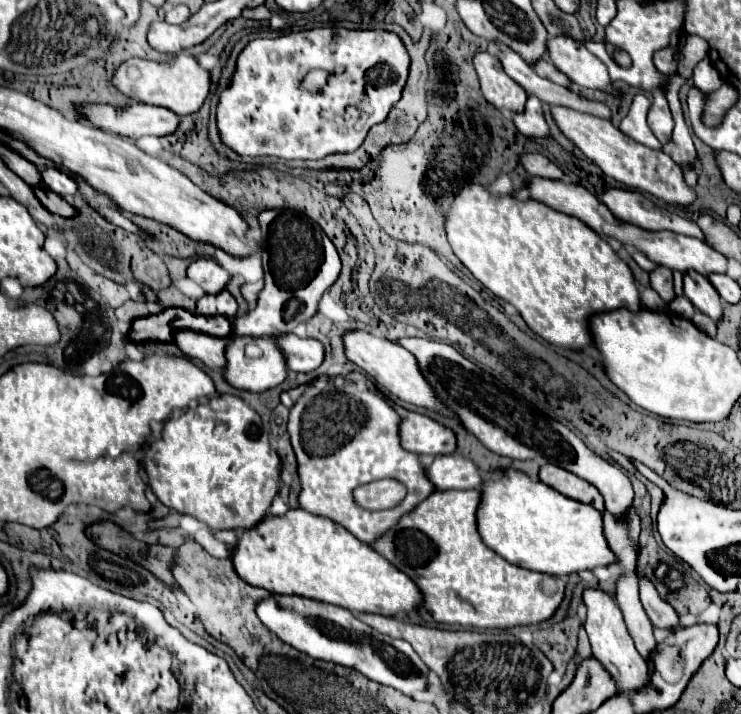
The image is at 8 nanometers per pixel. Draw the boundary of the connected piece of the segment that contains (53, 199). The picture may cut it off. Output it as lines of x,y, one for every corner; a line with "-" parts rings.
34,188
34,192
36,192
38,200
40,200
40,202
42,202
42,204
52,212
52,214
62,216
62,218
72,218
72,216
78,214
76,208
74,208
72,204
68,204
62,196
50,192
48,188

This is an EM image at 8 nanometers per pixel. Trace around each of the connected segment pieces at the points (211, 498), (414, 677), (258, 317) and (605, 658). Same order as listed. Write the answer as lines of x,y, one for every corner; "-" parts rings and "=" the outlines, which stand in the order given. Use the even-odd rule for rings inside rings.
214,396
208,404
200,404
196,410
186,410
180,418
164,424
162,438
146,450
144,468
150,488
162,504
168,508
190,514
196,520
208,524
212,532
218,530
248,530
266,518
272,500
278,494
280,456
270,448
268,432
256,410
252,410
238,396
=
274,594
262,600
256,606
256,612
264,626
272,630
280,640
316,660
326,660
354,668
370,680
380,682
384,686
392,686
406,696
416,696
428,688
428,674
432,670
420,660
420,656
408,642
376,632
374,628
360,622
346,608
324,604
318,600
308,600
302,596
=
270,208
258,214
258,222
266,228
262,244
262,266
264,266
264,288
258,304
244,318
234,318
236,336
280,336
292,332
300,322
310,320
322,294
340,276
340,256
332,240
324,230
306,214
286,208
=
586,590
584,604
588,608
584,628
592,644
592,656
600,660
600,664
604,664
604,670
608,670
608,674
616,680
617,694
643,688
650,681
650,668
648,668
648,662
634,648
634,642
626,630
626,624
616,600
602,590

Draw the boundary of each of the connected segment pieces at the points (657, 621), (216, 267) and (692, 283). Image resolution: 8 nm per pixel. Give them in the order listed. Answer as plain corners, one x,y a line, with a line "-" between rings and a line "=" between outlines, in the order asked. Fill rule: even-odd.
640,578
640,600
642,600
642,606
644,606
650,622
654,624
654,628
676,630
680,626
678,612
666,600
660,600
654,584
646,578
=
212,258
194,260
188,268
188,278
198,282
208,294
218,294
230,282
230,274
=
684,272
684,294
700,312
708,314
712,320
718,322
722,318
720,296
716,296
716,288
712,288
712,284
708,284
706,276
700,276
700,272

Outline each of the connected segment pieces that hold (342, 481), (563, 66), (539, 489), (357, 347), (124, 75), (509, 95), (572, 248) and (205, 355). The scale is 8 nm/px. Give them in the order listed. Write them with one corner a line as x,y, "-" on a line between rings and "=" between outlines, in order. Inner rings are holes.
362,374
352,376
352,380
342,376
318,376
314,382
306,384
304,394
290,408
288,434
298,458
302,482
300,506
306,512
334,520
362,542
374,544
392,524
398,524
400,516
412,512
436,488
428,476
424,476
424,466
418,456
404,450
400,444
400,416
390,402
368,384
368,378
-
380,478
400,480
408,490
406,498
388,510
362,510
354,502
352,490
=
566,36
552,38
548,40
548,56
552,64
574,84
588,90
600,90
616,98
622,96
622,92
612,86
606,66
594,54
590,54
582,42
=
506,470
504,478
496,482
484,482
482,486
482,502
478,510
478,530
482,540
498,552
502,558
516,566
524,566
528,570
554,574
554,576
570,576
580,570
594,570
596,566
610,566
616,560
614,552
608,548
608,542
602,532
602,516
596,508
582,504
578,500
566,498
556,492
548,484
540,480
530,480
524,472
=
348,330
342,336
342,342
344,342
346,358
350,362
354,362
372,380
376,380
376,384
380,384
384,390
392,392
394,396
402,398
404,402
410,402
410,404
416,404
416,406
424,406
424,408
442,412
446,416
452,416
452,412
436,398
434,390
428,386
426,378
420,374
416,358
406,348
402,348
396,342
384,340
384,338
376,338
376,336
368,334
368,332
364,332
364,330
=
186,52
176,56
170,64
146,62
146,60
138,60
138,58
128,60
114,74
116,88
120,92
124,92
126,96
130,96
134,100
140,100
140,102
146,102
146,104
170,108
178,116
186,116
186,114
192,114
196,110
200,110
202,102
208,98
210,82
212,82
210,72
204,70
196,62
196,58
192,54
186,54
=
480,52
474,56
474,66
480,76
480,86
484,98
498,110
506,112
522,112
526,104
526,92
520,88
502,68
500,60
490,56
488,52
=
464,184
446,214
446,234
458,260
498,298
518,308
526,324
550,344
578,350
592,344
588,318
598,312
628,308
640,310
640,298
628,264
582,220
548,208
538,200
496,196
482,184
=
178,330
174,332
174,344
188,356
202,360
208,368
222,370
226,364
224,350
228,346
226,338
216,338
208,336
202,332
192,332
192,330

